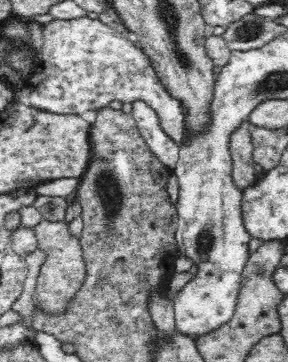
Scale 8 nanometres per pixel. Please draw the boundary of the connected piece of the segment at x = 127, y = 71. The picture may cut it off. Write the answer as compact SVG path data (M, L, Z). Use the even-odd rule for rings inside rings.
M87 16L72 20L53 19L42 25L42 42L35 76L16 91L16 103L55 115L81 115L89 110L106 108L113 100L132 104L141 101L158 113L160 125L168 136L178 144L182 142L186 135L186 106L166 89L158 76L156 65L136 42L130 42L118 30Z

